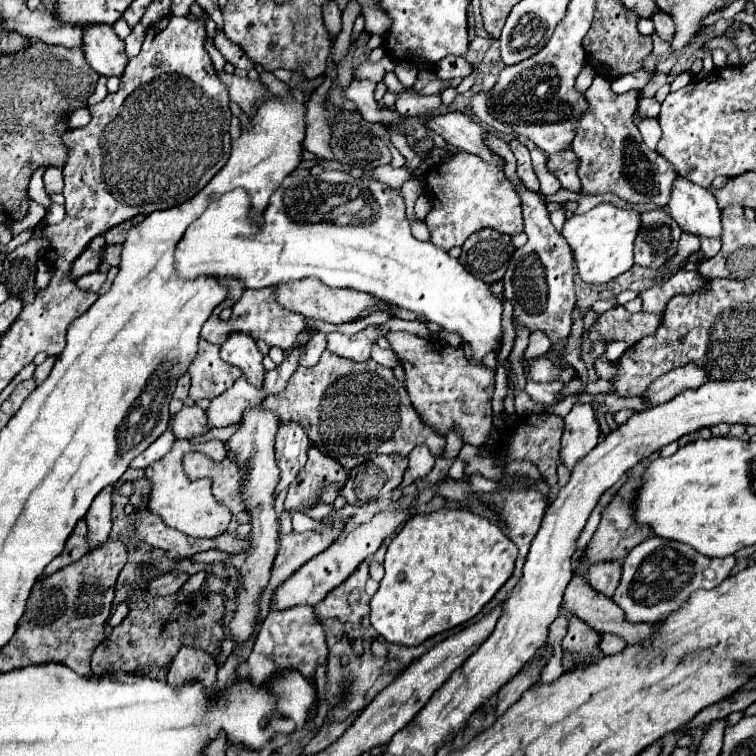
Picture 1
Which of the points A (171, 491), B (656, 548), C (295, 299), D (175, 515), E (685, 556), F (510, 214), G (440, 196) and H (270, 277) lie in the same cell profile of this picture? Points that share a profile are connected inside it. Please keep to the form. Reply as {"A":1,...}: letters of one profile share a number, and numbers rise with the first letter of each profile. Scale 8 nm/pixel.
{"A":1,"B":2,"C":3,"D":1,"E":2,"F":4,"G":4,"H":5}

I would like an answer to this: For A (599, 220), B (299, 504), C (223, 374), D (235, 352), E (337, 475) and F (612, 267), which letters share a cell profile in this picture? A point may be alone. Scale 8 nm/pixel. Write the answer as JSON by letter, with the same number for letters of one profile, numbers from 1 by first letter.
{"A":1,"B":2,"C":3,"D":4,"E":2,"F":1}

